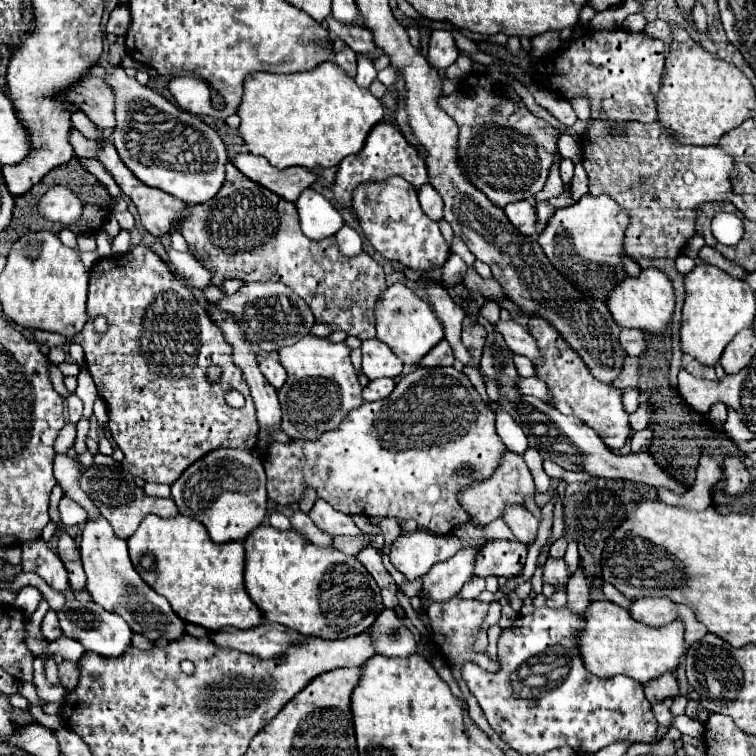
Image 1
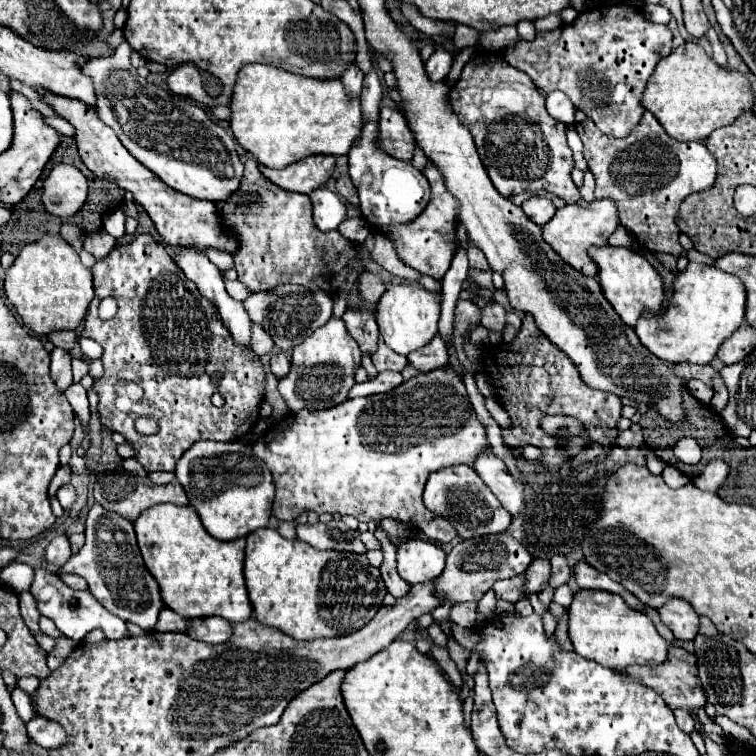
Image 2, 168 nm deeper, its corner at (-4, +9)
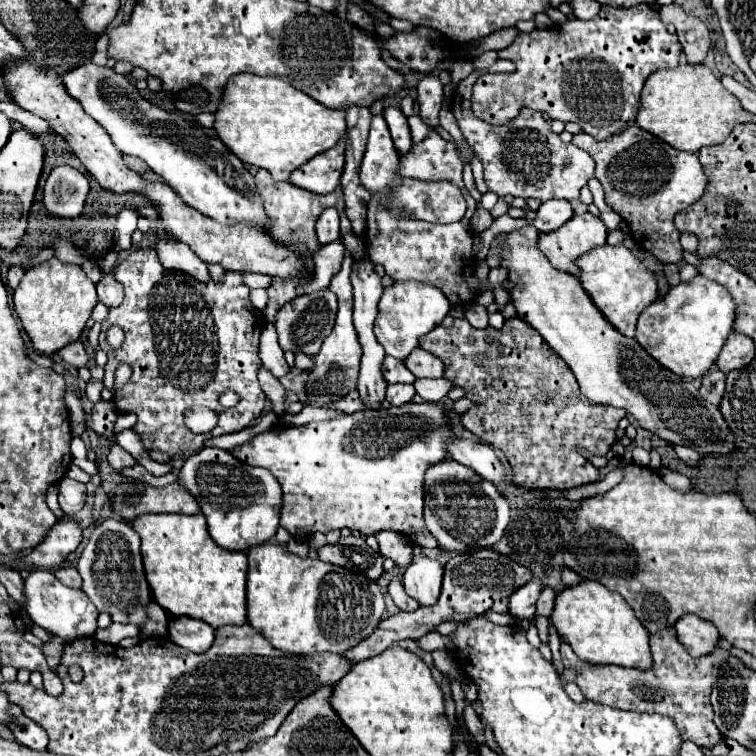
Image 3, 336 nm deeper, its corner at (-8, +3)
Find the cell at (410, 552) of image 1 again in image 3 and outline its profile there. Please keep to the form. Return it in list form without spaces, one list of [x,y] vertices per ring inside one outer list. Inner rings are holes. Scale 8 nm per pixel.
[[[415,554],[413,562],[403,572],[405,592],[421,606],[433,606],[441,592],[443,564],[425,554]]]

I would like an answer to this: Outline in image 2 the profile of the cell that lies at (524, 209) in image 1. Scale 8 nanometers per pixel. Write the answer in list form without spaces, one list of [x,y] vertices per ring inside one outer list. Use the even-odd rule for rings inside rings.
[[[533,196],[533,198],[525,200],[521,208],[539,226],[547,224],[555,216],[555,212],[557,212],[555,204],[549,198],[541,198],[541,196]]]

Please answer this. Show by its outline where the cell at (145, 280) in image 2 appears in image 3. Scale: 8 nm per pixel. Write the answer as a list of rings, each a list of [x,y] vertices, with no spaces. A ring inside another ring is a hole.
[[[137,248],[133,250],[117,268],[115,280],[119,280],[125,288],[125,298],[121,306],[109,308],[109,316],[101,322],[99,346],[107,354],[105,366],[105,388],[113,392],[113,404],[121,414],[133,412],[137,414],[137,424],[133,430],[139,434],[145,450],[159,450],[169,456],[169,466],[177,472],[185,458],[203,450],[205,442],[211,438],[219,438],[223,434],[233,434],[247,428],[255,418],[259,418],[265,406],[265,394],[257,382],[257,370],[261,366],[259,360],[259,336],[265,328],[263,312],[255,312],[249,300],[249,288],[243,284],[239,272],[227,272],[225,282],[199,282],[183,272],[171,272],[161,266],[155,248]],[[109,326],[121,326],[125,332],[125,342],[119,350],[113,350],[105,342],[105,330]],[[119,362],[127,362],[133,368],[131,382],[121,390],[113,386],[113,374]],[[223,392],[235,392],[239,396],[239,404],[235,408],[221,408],[219,396]],[[191,406],[207,406],[213,408],[219,416],[217,426],[205,434],[193,434],[185,426],[185,410]]]

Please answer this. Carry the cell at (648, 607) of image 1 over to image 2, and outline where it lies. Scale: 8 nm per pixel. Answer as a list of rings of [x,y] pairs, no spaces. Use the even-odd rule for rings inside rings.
[[[673,598],[657,612],[661,622],[673,632],[677,640],[689,642],[699,634],[699,614],[689,606],[689,602]]]

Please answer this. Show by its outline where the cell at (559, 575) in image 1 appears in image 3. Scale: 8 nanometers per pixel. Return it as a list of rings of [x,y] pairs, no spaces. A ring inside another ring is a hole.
[[[529,580],[527,584],[523,584],[523,588],[515,590],[509,598],[509,612],[517,618],[527,618],[531,620],[535,616],[535,602],[539,598],[543,590],[543,584],[539,584],[539,580]]]

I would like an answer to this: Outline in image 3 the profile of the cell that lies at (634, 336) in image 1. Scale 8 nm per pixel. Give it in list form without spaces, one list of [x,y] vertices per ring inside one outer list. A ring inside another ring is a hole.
[[[697,274],[691,282],[673,286],[663,300],[653,302],[651,308],[641,312],[635,338],[659,364],[671,372],[685,378],[697,378],[705,376],[715,364],[723,344],[733,332],[733,324],[735,302],[731,300],[731,292],[715,280]]]

